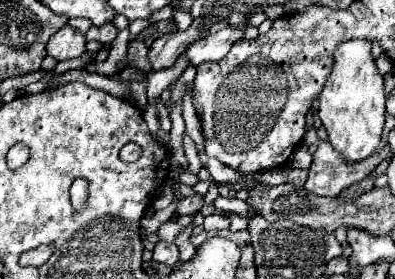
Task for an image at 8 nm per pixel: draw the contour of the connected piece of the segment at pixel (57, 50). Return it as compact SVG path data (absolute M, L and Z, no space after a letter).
M66 25L58 33L54 33L54 37L50 37L46 51L56 61L66 61L66 59L76 59L76 57L84 55L86 53L84 45L86 45L84 33Z

